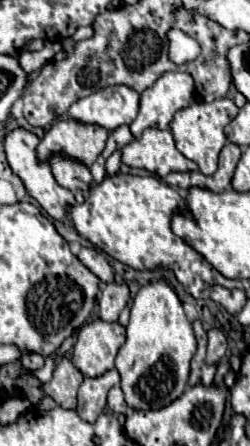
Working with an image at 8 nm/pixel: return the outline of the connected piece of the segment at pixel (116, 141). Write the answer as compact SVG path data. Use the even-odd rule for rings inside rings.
M120 126L120 128L116 128L116 130L110 134L110 144L112 144L110 152L124 148L124 146L126 146L128 142L132 142L132 140L134 140L134 138L132 138L128 126Z

